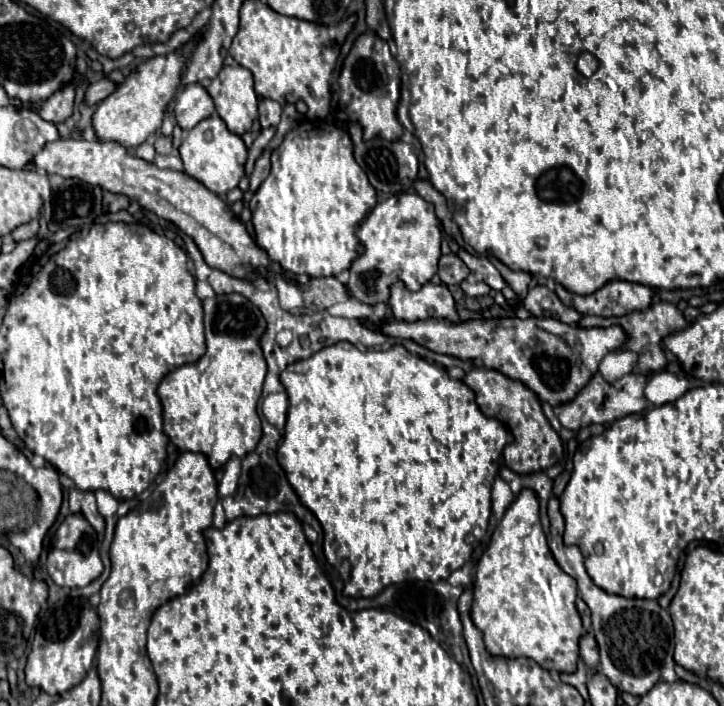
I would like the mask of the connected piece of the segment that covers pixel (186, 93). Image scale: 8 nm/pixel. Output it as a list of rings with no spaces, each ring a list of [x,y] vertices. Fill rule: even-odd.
[[[188,84],[176,96],[176,120],[182,130],[194,128],[198,122],[214,114],[214,102],[202,84]]]

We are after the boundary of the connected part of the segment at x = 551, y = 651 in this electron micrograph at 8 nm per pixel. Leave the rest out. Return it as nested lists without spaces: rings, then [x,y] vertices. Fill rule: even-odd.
[[[532,490],[516,496],[478,560],[470,616],[492,656],[526,656],[546,670],[576,672],[578,638],[584,634],[576,610],[576,580],[562,572],[548,548]]]

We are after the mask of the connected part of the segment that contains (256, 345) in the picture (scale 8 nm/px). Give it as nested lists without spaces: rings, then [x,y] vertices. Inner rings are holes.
[[[216,294],[204,300],[204,332],[206,332],[206,354],[194,362],[174,368],[164,376],[158,386],[158,396],[164,408],[164,432],[170,442],[182,452],[202,452],[212,468],[224,466],[232,456],[244,458],[252,452],[262,436],[260,418],[256,404],[262,394],[266,376],[266,360],[260,348],[260,336],[264,334],[266,320],[250,300],[240,294]]]

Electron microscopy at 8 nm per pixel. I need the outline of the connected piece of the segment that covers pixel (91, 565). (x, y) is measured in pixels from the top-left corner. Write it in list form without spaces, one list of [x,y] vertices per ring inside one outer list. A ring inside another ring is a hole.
[[[68,514],[54,534],[54,548],[48,554],[48,574],[58,586],[88,586],[102,574],[102,560],[98,554],[96,530],[80,514]]]

